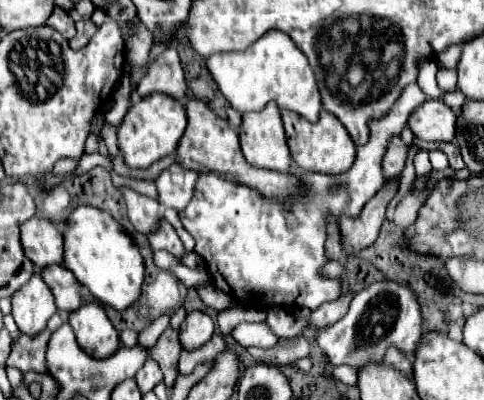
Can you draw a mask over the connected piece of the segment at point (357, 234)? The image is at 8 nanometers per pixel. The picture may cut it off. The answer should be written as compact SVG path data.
M398 183L384 185L382 191L378 191L360 211L358 217L340 217L340 231L342 239L346 239L352 247L352 253L358 253L360 249L374 243L378 237L380 225L384 221L386 203L394 197L398 189Z

